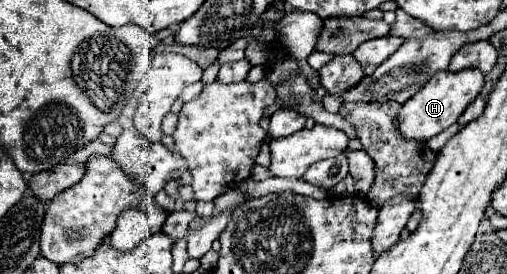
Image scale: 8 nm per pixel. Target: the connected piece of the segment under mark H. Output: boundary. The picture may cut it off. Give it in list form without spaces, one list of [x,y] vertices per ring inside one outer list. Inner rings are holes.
[[[445,70],[445,72],[435,74],[435,78],[431,78],[399,110],[397,126],[399,126],[399,132],[403,134],[403,138],[425,142],[425,140],[437,136],[439,132],[443,132],[445,128],[449,128],[451,124],[455,124],[459,120],[459,116],[465,112],[465,108],[479,96],[479,92],[483,88],[483,78],[485,76],[479,74],[479,70],[461,70],[455,74]]]

